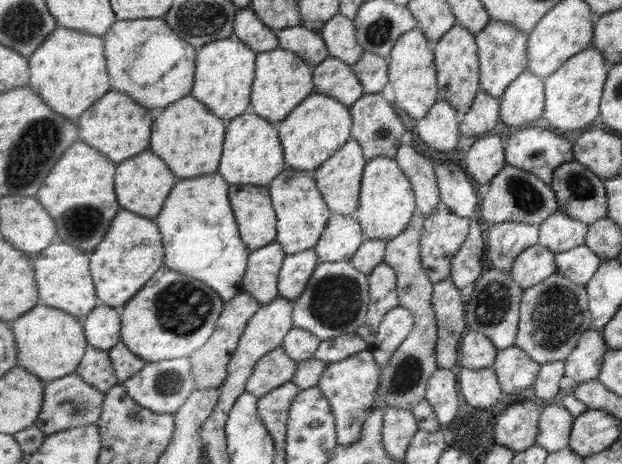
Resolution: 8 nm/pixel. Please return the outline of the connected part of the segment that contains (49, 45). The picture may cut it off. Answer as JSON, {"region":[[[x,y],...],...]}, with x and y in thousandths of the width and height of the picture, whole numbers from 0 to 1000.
{"region":[[[96,56],[48,123],[47,185],[88,239],[114,259],[130,254],[164,207],[180,192],[172,147],[167,80]]]}

